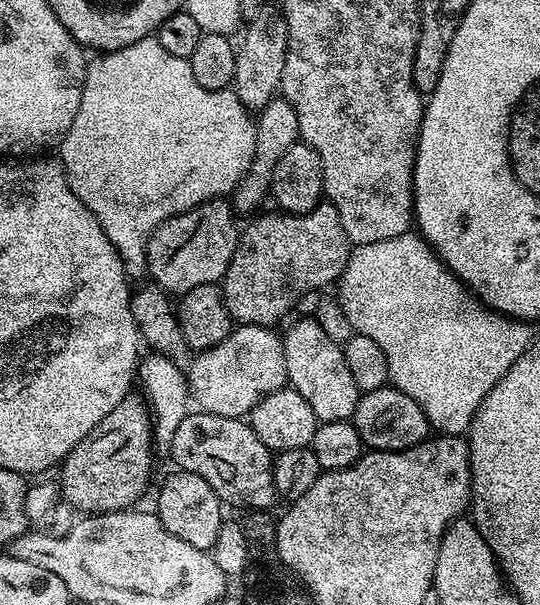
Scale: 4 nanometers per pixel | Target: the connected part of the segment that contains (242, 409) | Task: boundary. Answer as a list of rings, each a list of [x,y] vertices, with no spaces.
[[[239,324],[217,346],[198,353],[185,372],[190,399],[204,412],[237,420],[250,414],[258,400],[284,388],[285,354],[280,333],[275,331],[274,327]]]

